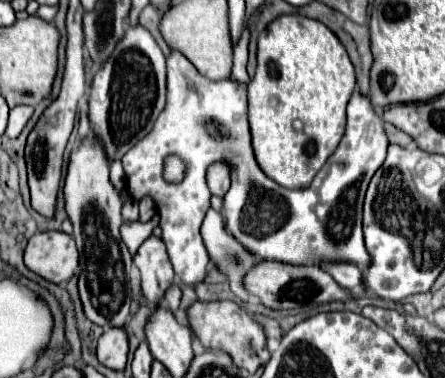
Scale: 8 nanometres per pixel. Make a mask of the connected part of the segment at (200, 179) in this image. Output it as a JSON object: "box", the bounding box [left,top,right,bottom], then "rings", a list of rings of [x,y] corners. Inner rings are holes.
{"box":[122,50,388,286],"rings":[[[178,50],[170,52],[170,56],[166,58],[166,64],[168,64],[166,108],[154,122],[154,128],[122,156],[122,164],[124,164],[126,186],[130,196],[138,200],[140,196],[150,194],[156,202],[156,210],[160,214],[162,238],[168,248],[174,274],[184,284],[190,284],[190,286],[200,284],[206,276],[206,266],[210,258],[200,236],[200,224],[204,220],[206,210],[210,208],[210,190],[206,184],[206,172],[212,164],[220,164],[220,162],[230,166],[230,178],[232,178],[232,186],[228,194],[224,196],[224,218],[226,218],[228,230],[236,234],[236,238],[240,238],[240,242],[244,242],[244,246],[248,246],[248,250],[252,250],[258,258],[280,260],[290,264],[346,260],[358,266],[368,266],[368,252],[364,250],[364,238],[362,238],[362,204],[364,204],[368,182],[374,176],[374,172],[382,166],[388,150],[388,134],[384,130],[384,120],[374,112],[370,96],[364,96],[358,88],[352,92],[352,98],[348,102],[346,134],[340,146],[336,148],[334,156],[328,158],[328,162],[324,164],[324,170],[314,178],[312,188],[288,190],[276,184],[272,178],[268,178],[254,158],[250,124],[248,124],[248,84],[234,82],[230,78],[212,82],[204,78],[194,68],[194,64]],[[168,156],[180,156],[180,160],[186,164],[186,174],[180,182],[164,180],[164,160]]]}

